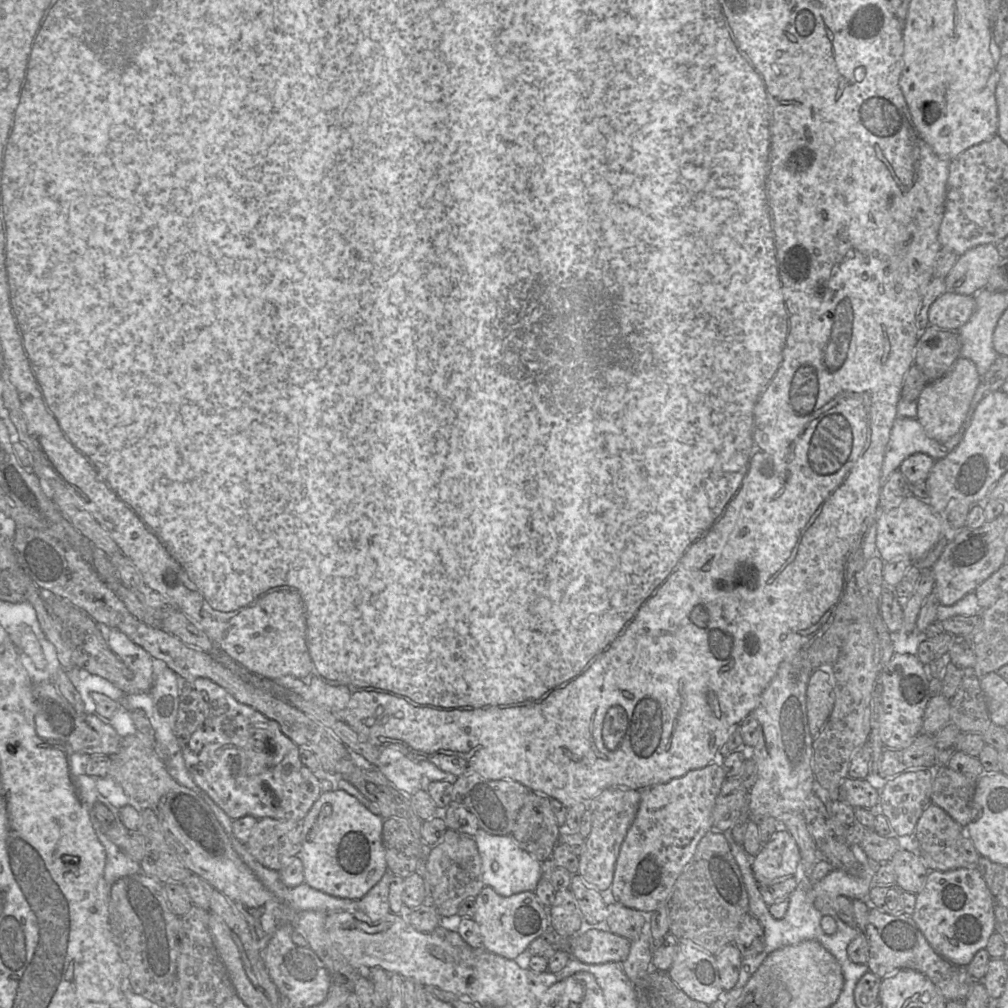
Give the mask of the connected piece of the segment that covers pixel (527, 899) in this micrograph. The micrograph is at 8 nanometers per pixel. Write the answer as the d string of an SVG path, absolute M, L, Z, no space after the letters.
M484 886L475 897L475 914L483 948L509 960L525 953L530 943L550 929L549 915L534 891L524 891L511 896L499 895L490 886Z

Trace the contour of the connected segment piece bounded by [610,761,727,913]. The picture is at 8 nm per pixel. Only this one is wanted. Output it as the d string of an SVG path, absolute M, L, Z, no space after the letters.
M716 761L669 782L640 790L636 817L621 845L610 887L616 902L643 913L651 913L660 904L666 903L677 878L693 858L700 840L712 829L713 808L726 778L721 762Z

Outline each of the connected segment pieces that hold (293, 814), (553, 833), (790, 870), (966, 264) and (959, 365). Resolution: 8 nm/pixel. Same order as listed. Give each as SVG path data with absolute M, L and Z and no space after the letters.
M197 678L184 682L180 692L177 720L175 723L175 735L183 755L185 766L192 780L231 820L236 820L244 816L253 816L257 820L273 818L301 822L322 793L320 782L317 777L300 761L299 747L282 733L279 725L254 708L238 702L227 690L209 679Z
M529 791L510 835L541 863L550 859L561 835L550 797Z
M780 827L771 840L753 856L752 871L757 882L770 883L777 878L796 876L801 856L791 834Z
M982 244L958 257L945 278L946 291L974 296L986 287L1001 257L993 244Z
M959 357L943 377L927 383L917 399L916 417L927 436L946 442L959 431L980 382L981 377L975 364L967 358Z

